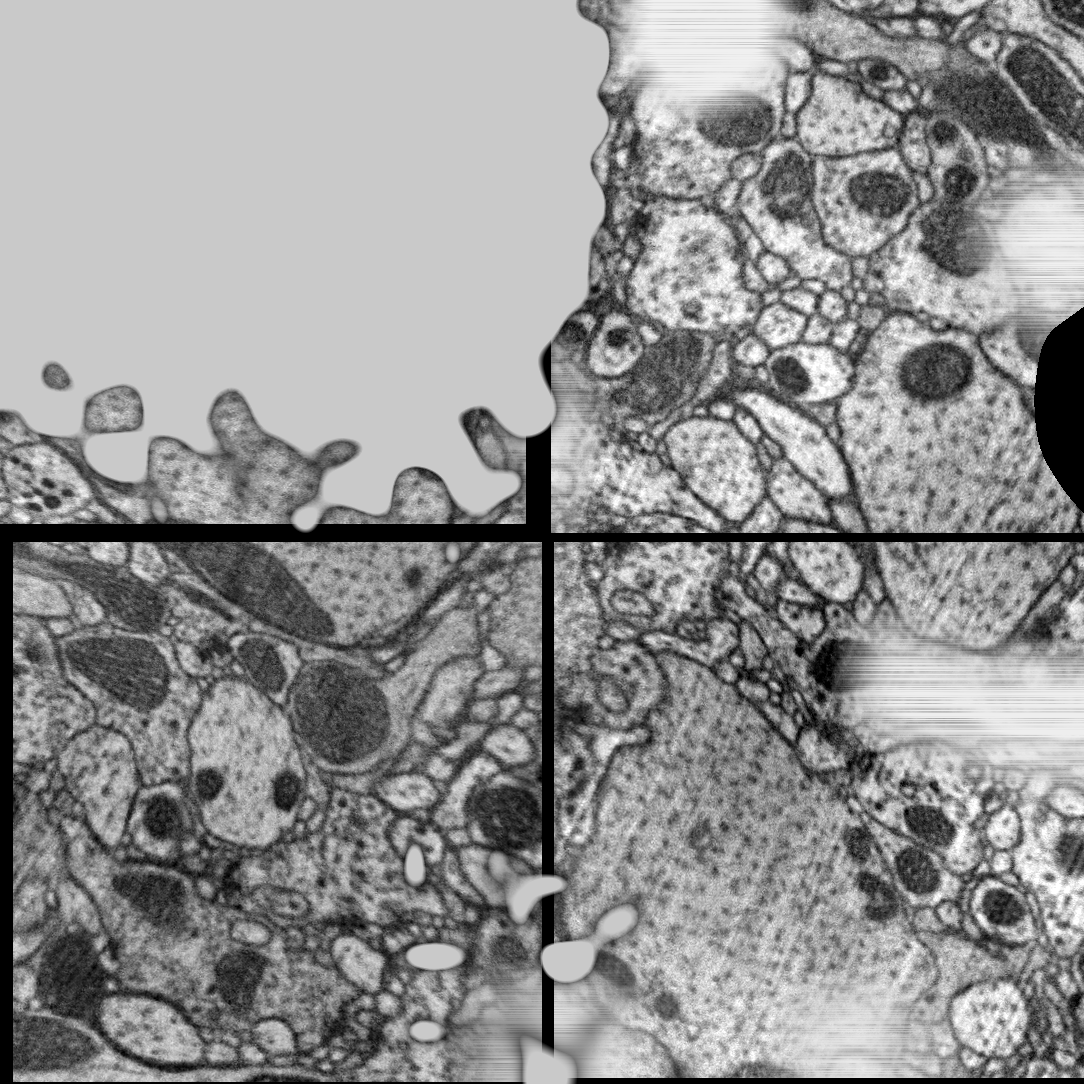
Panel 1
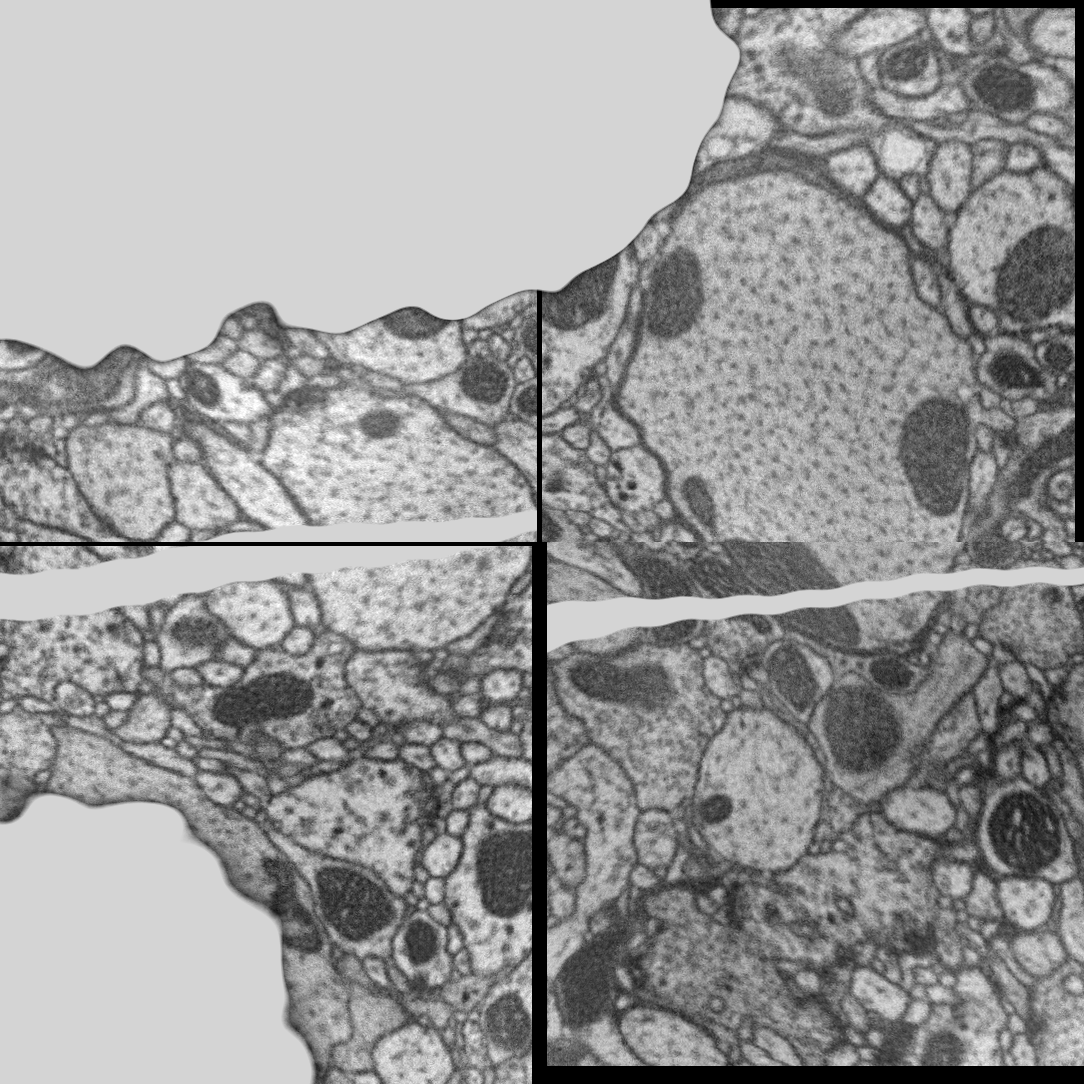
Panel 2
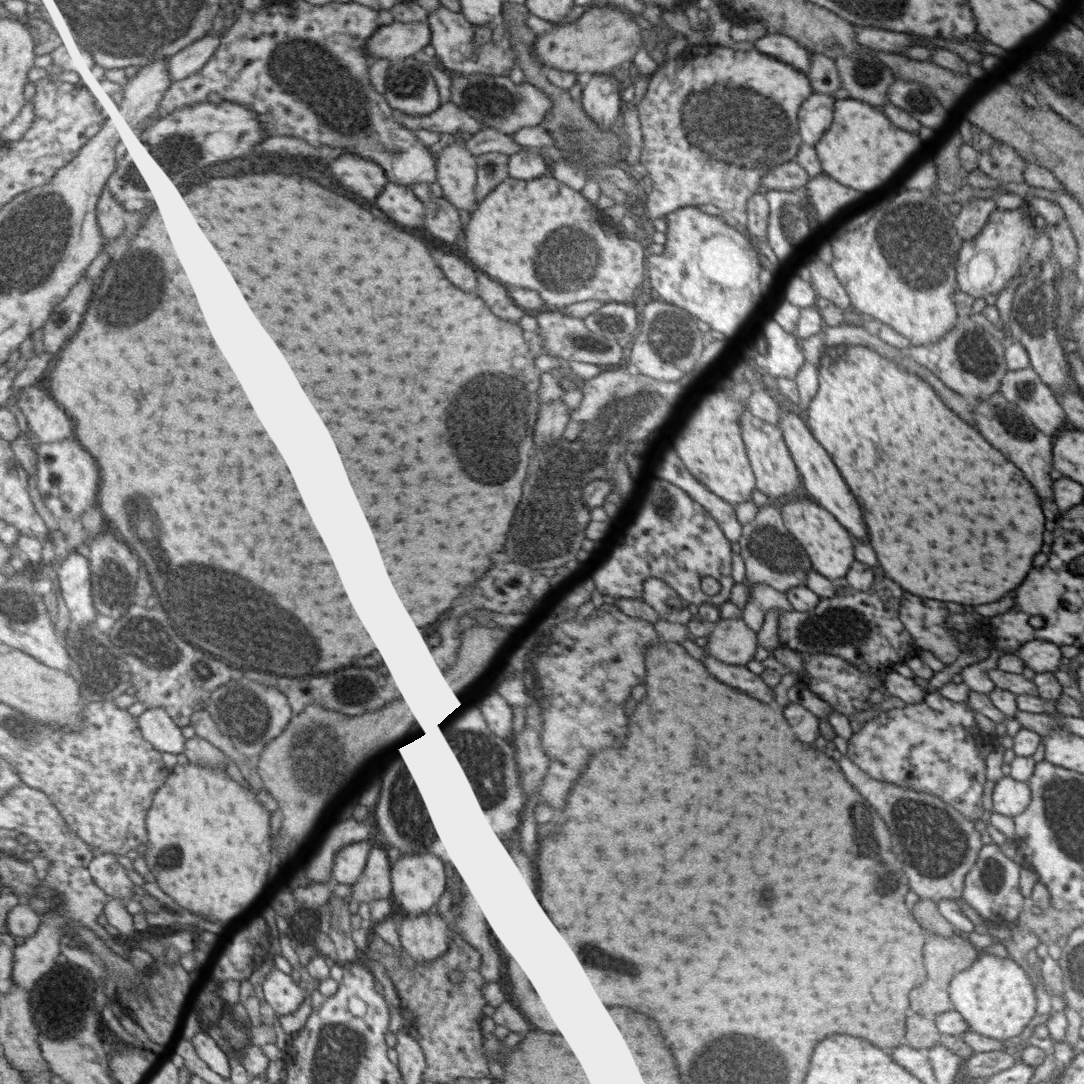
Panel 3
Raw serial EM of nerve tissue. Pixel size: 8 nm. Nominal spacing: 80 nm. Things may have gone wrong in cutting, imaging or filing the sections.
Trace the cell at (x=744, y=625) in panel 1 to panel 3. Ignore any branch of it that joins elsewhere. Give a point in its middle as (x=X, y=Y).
(x=732, y=641)

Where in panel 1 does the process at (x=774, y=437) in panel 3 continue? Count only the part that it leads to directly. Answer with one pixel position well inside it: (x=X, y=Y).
(x=793, y=496)

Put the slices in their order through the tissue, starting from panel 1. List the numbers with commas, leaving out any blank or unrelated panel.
1, 2, 3

